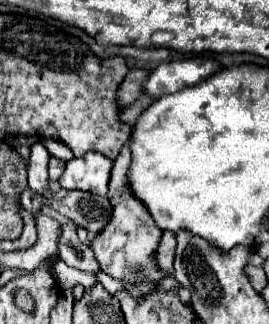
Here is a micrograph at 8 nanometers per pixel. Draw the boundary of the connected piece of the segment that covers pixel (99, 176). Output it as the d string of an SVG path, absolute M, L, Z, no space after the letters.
M88 151L86 155L74 157L72 161L66 163L66 169L58 183L62 189L80 189L90 191L94 195L106 195L110 169L112 169L110 159L106 159L102 153Z

